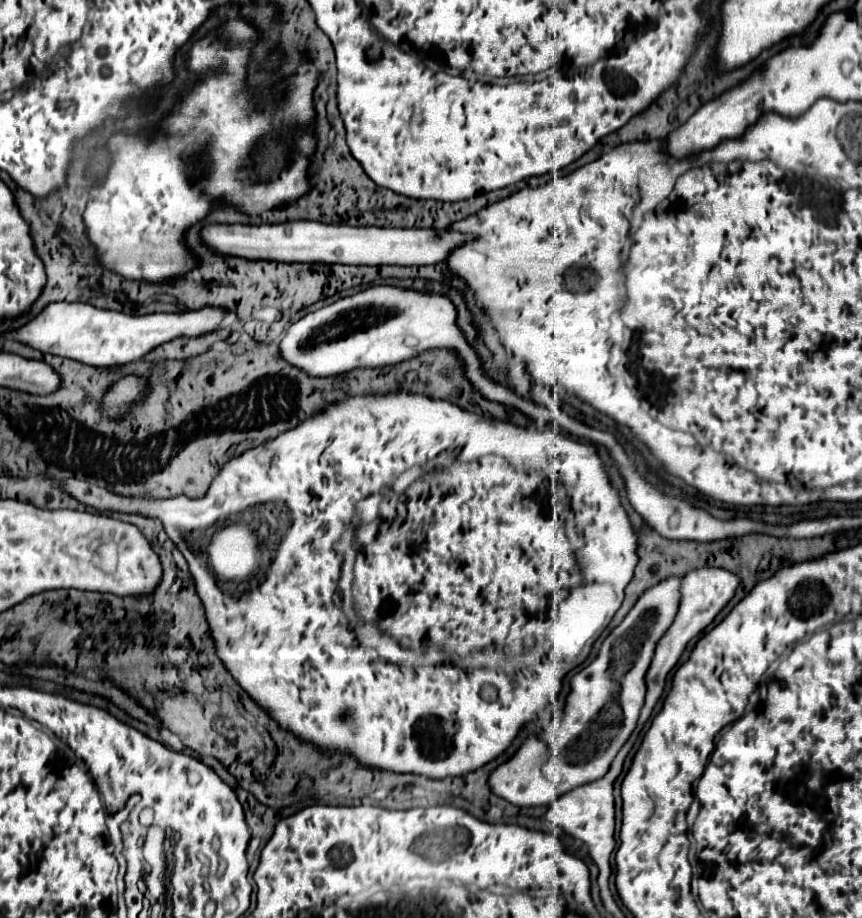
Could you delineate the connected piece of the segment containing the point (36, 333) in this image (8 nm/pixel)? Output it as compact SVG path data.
M54 302L48 304L34 320L24 324L18 330L12 330L12 336L40 352L72 358L90 366L122 366L134 362L148 354L152 348L170 342L178 336L200 336L214 330L226 312L222 308L202 308L198 312L184 314L146 314L146 316L128 316L114 310L94 308L92 304L70 304Z

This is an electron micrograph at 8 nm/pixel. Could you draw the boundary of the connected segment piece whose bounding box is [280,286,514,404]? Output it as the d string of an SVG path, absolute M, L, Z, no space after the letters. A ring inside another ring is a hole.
M374 286L308 312L294 322L280 340L282 360L302 368L308 376L342 376L356 368L384 368L418 356L418 352L428 352L430 348L452 350L464 366L468 376L466 380L470 380L486 400L504 404L506 398L514 396L512 390L506 390L506 386L484 376L476 352L466 344L464 336L456 328L456 310L446 296L422 294L394 286Z

